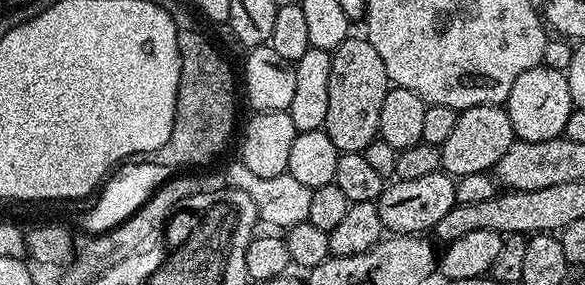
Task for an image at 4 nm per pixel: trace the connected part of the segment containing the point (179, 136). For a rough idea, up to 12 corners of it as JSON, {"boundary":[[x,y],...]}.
{"boundary":[[223,52],[180,53],[172,133],[148,159],[202,167],[234,131]]}

